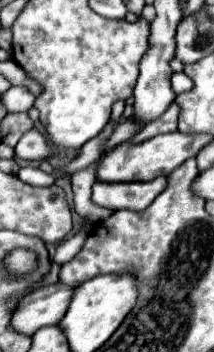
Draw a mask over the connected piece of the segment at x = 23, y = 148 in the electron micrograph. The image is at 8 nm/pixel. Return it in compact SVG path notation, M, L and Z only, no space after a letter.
M28 130L16 144L16 156L32 162L42 162L52 156L52 150L38 130Z

